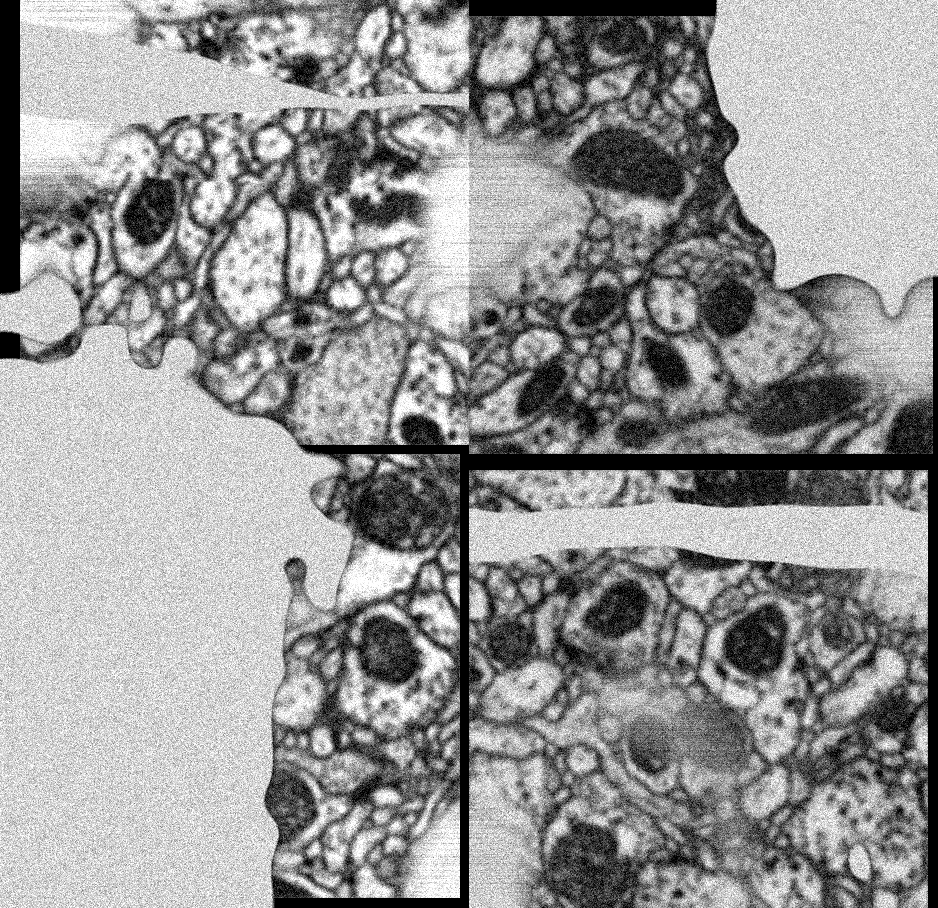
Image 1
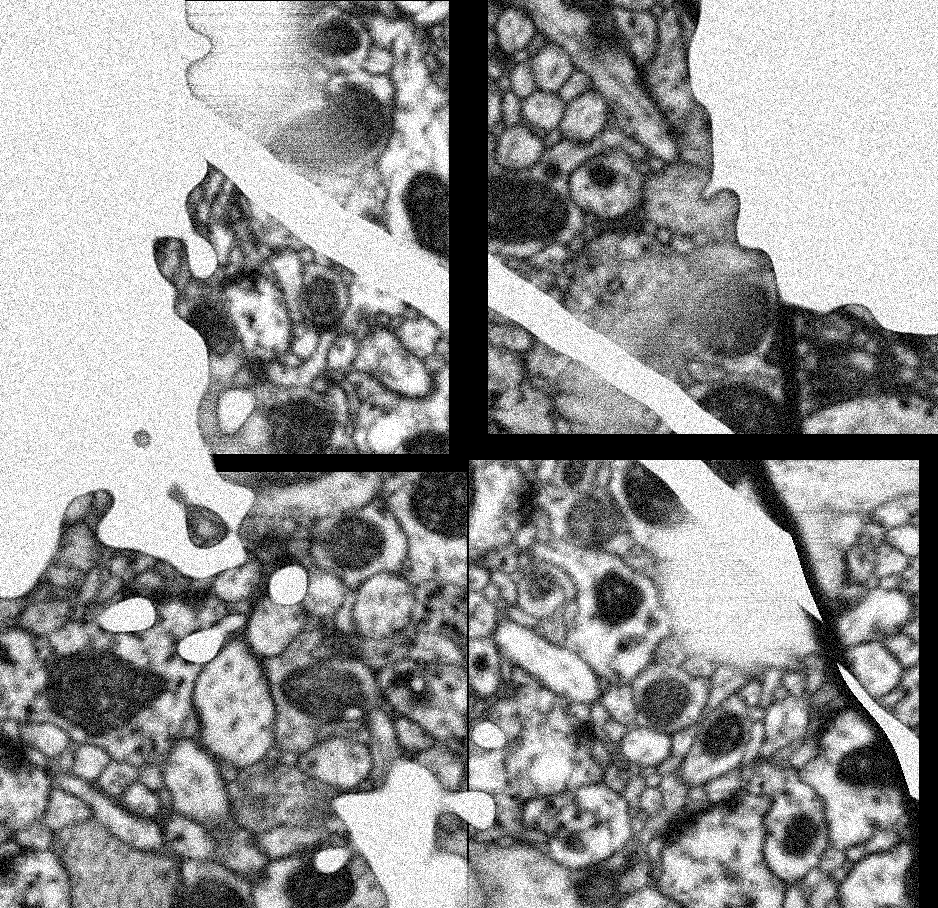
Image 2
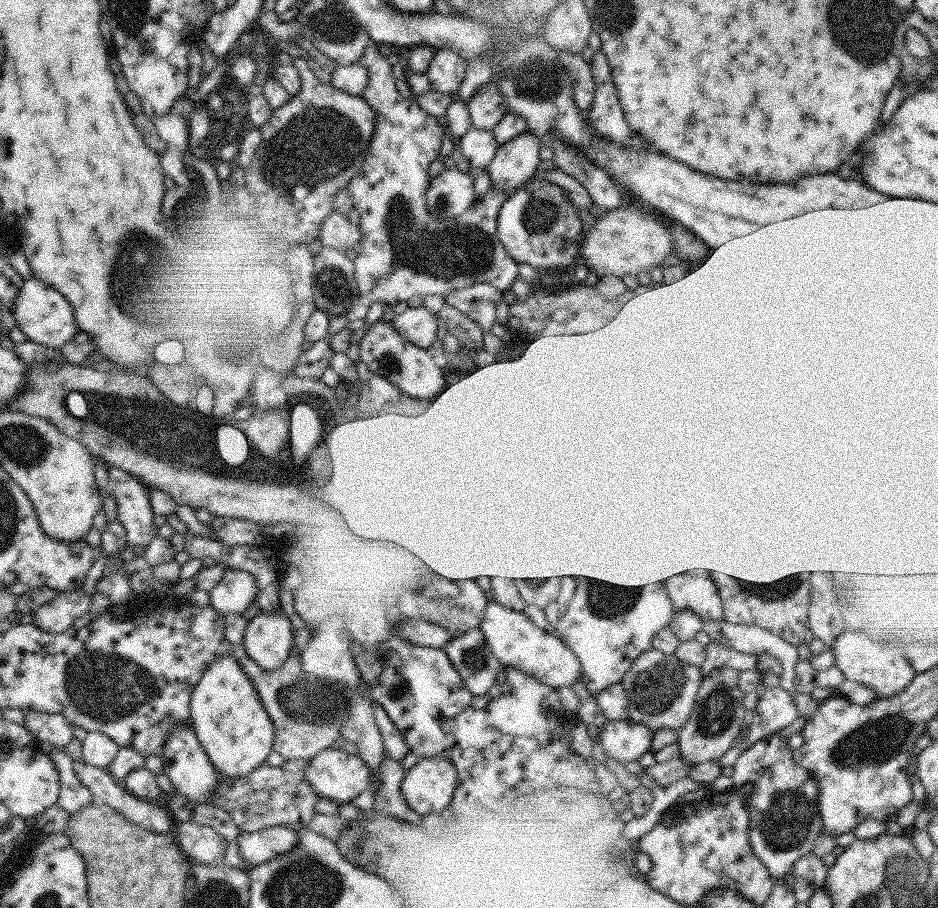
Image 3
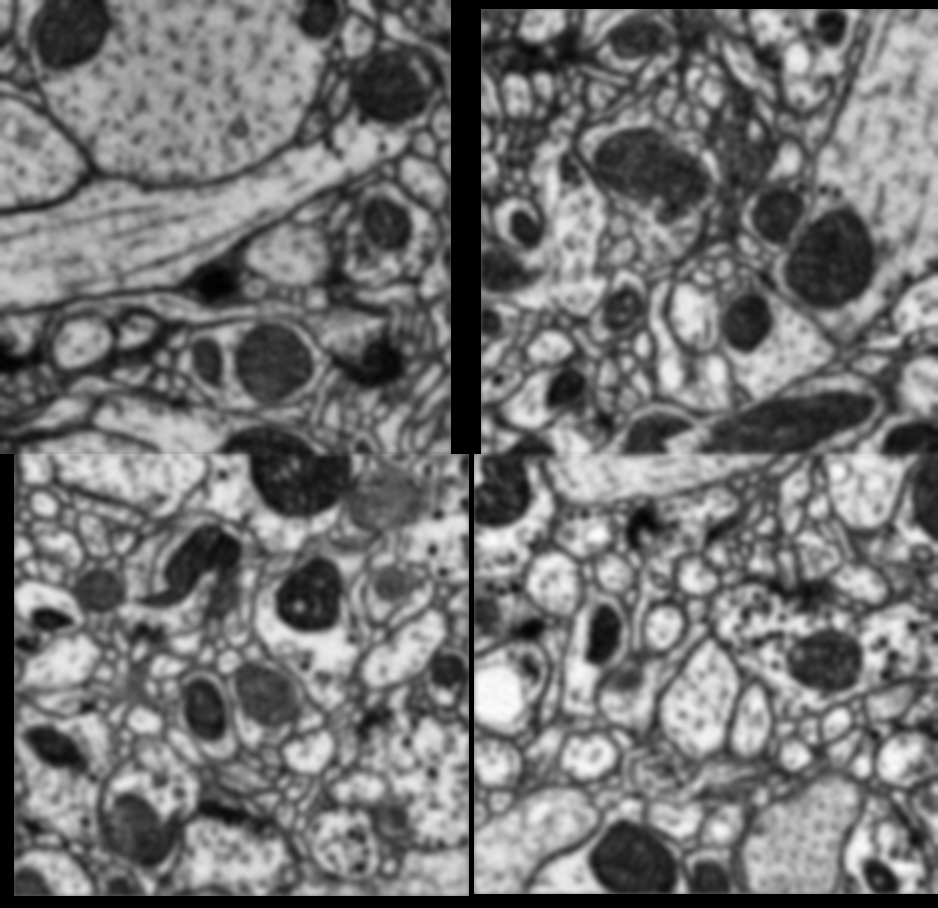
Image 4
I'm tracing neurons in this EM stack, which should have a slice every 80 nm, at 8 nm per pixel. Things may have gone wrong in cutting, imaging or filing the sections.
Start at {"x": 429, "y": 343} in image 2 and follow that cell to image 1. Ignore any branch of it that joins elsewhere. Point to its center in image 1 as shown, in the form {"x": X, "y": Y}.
{"x": 533, "y": 348}

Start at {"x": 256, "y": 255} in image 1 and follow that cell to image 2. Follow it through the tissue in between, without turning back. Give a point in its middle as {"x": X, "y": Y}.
{"x": 240, "y": 718}

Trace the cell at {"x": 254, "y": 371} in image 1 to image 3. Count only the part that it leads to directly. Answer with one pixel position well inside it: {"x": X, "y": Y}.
{"x": 258, "y": 849}

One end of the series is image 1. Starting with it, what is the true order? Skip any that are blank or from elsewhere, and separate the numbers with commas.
1, 4, 3, 2

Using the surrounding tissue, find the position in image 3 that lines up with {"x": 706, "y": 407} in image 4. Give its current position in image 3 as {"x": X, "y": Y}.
{"x": 268, "y": 420}

